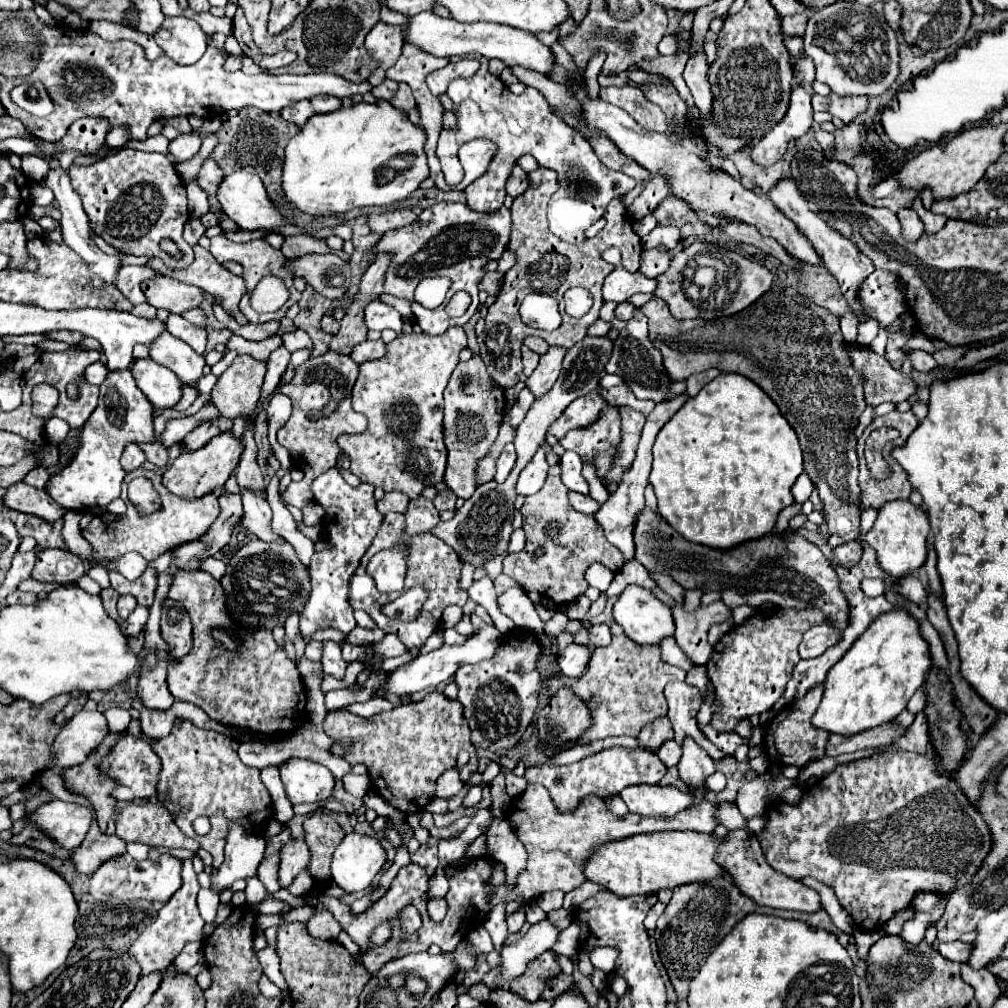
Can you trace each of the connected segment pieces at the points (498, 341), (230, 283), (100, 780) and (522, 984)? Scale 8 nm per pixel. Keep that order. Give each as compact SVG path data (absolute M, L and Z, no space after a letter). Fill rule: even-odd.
M538 169L528 175L530 177L530 187L524 195L514 199L510 211L512 211L512 237L508 249L518 255L516 265L504 275L504 287L500 295L496 297L496 303L488 309L486 317L486 327L478 335L478 345L480 345L480 357L486 363L486 369L490 375L494 375L496 385L502 389L510 389L516 385L516 375L522 373L522 359L520 359L520 347L522 341L528 336L537 336L543 338L550 346L565 347L570 349L580 339L588 335L588 327L598 319L598 311L602 307L602 283L606 275L614 269L614 265L606 263L600 255L608 247L618 247L622 251L622 267L628 269L630 273L638 271L640 267L640 253L642 253L642 241L640 237L632 231L632 221L628 213L622 207L622 197L618 201L612 201L606 209L606 227L596 235L586 239L580 245L572 245L566 241L560 241L550 229L548 229L548 219L546 219L546 205L558 189L556 183L556 173L550 169ZM532 285L538 285L538 293L552 293L559 301L559 310L563 315L562 325L556 331L547 332L540 329L530 329L528 325L522 325L518 307L522 299L532 293ZM570 287L584 287L590 291L594 305L590 313L586 313L580 319L574 319L565 312L564 291Z
M194 245L194 261L186 269L168 269L157 257L149 258L147 265L156 269L160 275L196 285L212 295L220 295L222 307L230 315L236 315L240 311L238 303L244 295L244 279L218 265L212 253L202 249L200 245Z
M118 733L116 735L108 735L106 741L100 743L100 747L82 763L76 765L74 769L68 769L66 773L62 773L66 785L78 793L84 795L86 799L92 801L96 815L98 815L98 825L100 831L106 829L106 825L110 821L114 821L116 817L116 799L110 797L112 789L116 789L118 785L114 785L110 781L110 777L102 777L102 773L98 773L98 757L102 757L102 753L106 753L106 749L110 749L110 745L114 745L114 741L118 741Z
M546 951L542 953L542 957L530 963L530 969L526 969L526 973L518 977L518 981L510 981L510 991L534 1003L542 997L542 989L546 987L546 981L550 977L556 977L560 971L562 967L558 965L556 955L552 951Z

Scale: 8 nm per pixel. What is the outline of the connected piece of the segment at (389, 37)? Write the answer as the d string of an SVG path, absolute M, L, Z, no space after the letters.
M380 21L366 35L368 53L382 61L380 69L376 69L368 79L372 85L380 85L386 79L386 71L398 61L398 57L402 53L402 45L404 45L404 41L402 41L402 27L400 25L386 25Z

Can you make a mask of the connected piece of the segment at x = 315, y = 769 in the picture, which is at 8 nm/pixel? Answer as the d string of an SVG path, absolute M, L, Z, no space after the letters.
M292 757L280 767L280 777L292 805L324 801L332 795L332 773L314 761Z

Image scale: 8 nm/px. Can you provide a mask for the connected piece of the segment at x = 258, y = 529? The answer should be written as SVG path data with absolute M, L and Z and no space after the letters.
M242 489L242 501L244 501L244 517L242 525L258 539L266 543L286 543L280 535L276 535L270 529L272 521L272 509L268 501L260 493L252 493L250 489Z

